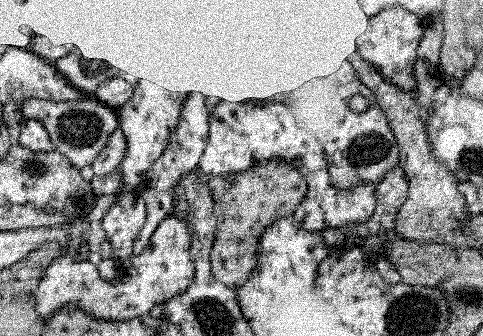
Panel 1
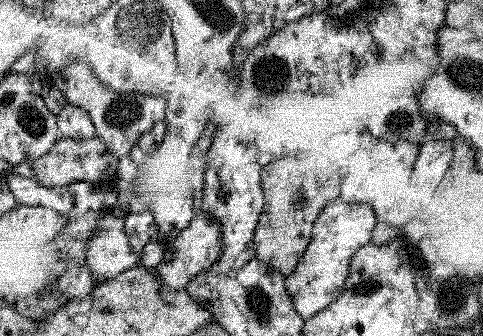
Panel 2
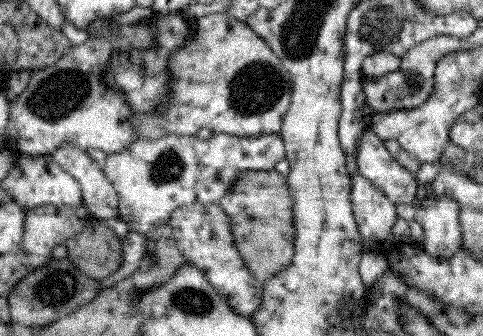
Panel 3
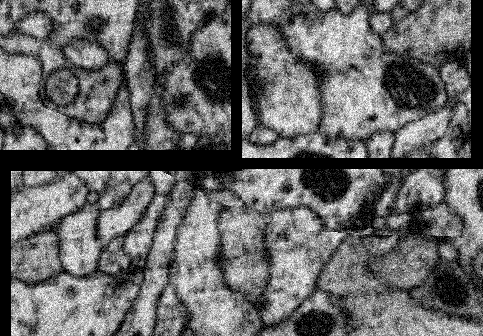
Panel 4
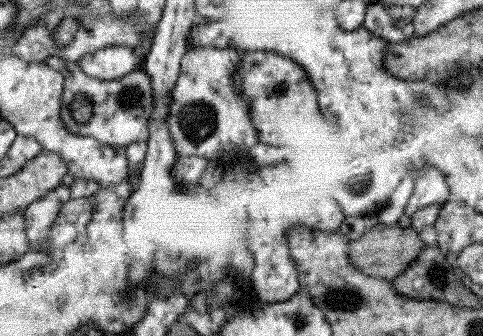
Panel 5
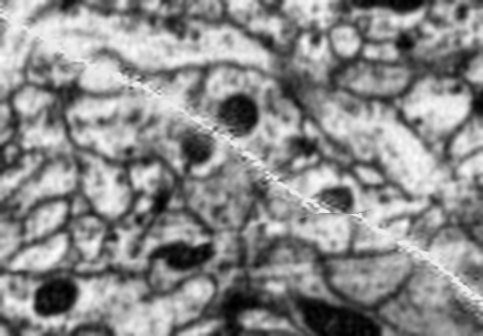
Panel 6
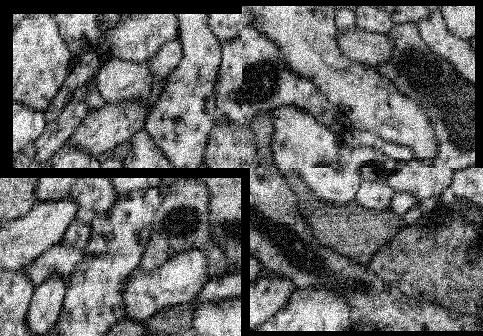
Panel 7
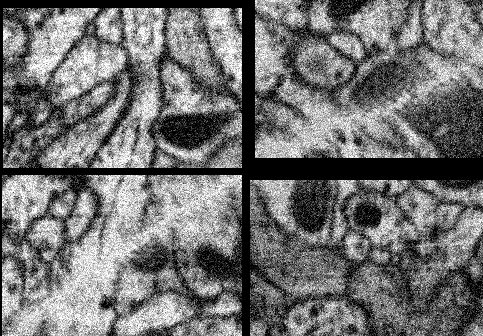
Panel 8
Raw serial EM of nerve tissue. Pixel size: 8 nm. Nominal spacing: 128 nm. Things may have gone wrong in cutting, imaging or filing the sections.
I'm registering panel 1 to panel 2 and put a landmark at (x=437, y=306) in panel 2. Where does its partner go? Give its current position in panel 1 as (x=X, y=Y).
(x=392, y=323)

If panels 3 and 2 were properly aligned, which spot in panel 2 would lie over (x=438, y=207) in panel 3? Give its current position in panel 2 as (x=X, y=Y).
(x=107, y=205)

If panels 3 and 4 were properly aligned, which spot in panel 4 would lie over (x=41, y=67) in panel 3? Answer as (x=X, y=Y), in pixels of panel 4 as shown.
(x=427, y=57)

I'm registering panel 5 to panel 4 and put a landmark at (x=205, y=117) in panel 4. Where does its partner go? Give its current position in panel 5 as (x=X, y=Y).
(x=223, y=138)

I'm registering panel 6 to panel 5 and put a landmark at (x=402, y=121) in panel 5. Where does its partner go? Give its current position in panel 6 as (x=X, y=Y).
(x=386, y=142)

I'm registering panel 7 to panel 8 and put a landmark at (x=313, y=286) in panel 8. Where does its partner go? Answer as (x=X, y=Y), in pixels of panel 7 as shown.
(x=342, y=236)

